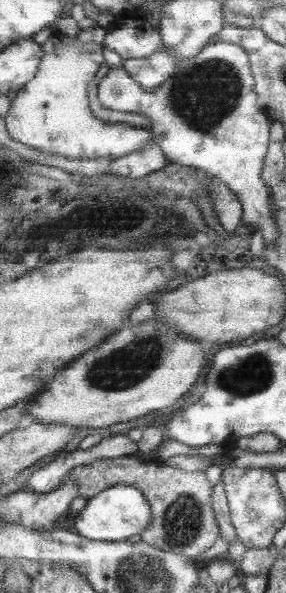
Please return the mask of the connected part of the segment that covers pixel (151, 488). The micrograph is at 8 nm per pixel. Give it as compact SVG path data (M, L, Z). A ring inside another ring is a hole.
M136 451L131 455L77 466L69 478L75 480L80 496L86 500L118 485L132 485L144 491L151 505L152 524L140 540L161 550L183 553L198 560L199 554L209 550L220 536L220 525L212 505L214 486L209 484L205 471L185 472L173 466L161 466L141 458Z

